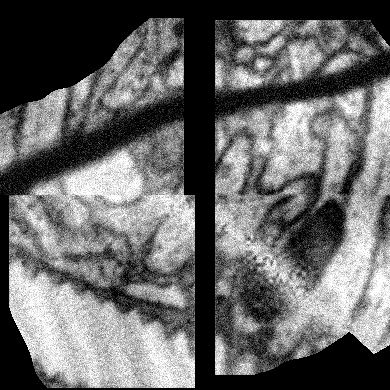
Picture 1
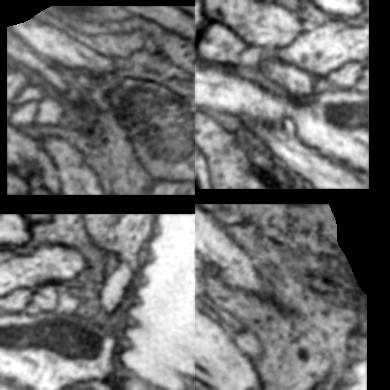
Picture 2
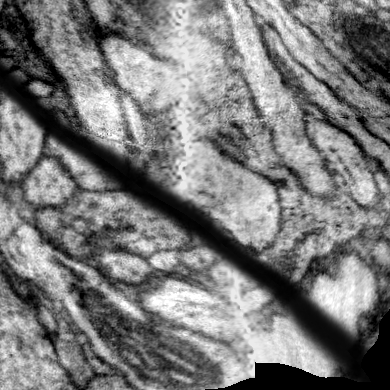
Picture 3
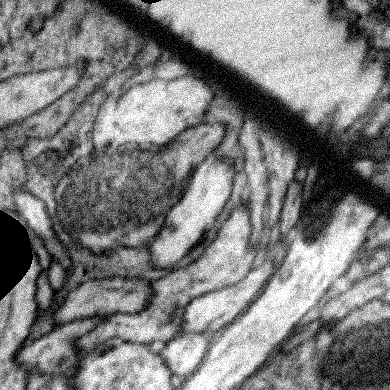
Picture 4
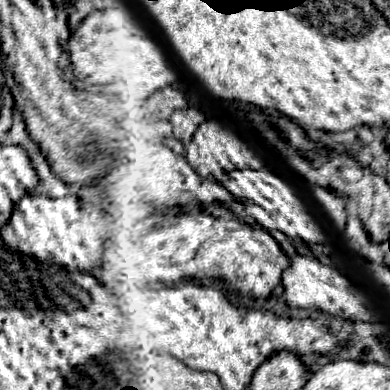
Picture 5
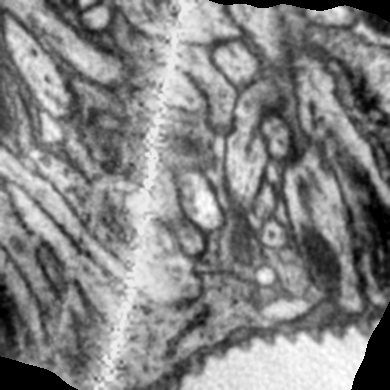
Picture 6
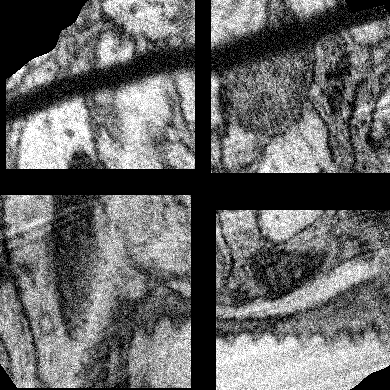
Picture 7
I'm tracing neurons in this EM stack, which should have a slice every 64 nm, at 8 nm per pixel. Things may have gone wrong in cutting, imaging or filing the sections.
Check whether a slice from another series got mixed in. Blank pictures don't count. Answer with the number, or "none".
5

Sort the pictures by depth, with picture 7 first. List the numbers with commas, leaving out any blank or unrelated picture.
7, 4, 1, 2, 6, 3

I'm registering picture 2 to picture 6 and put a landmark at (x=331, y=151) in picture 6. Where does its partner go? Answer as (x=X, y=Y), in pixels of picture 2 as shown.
(x=317, y=152)

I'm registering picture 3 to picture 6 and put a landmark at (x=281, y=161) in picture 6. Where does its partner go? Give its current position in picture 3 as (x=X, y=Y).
(x=146, y=266)

